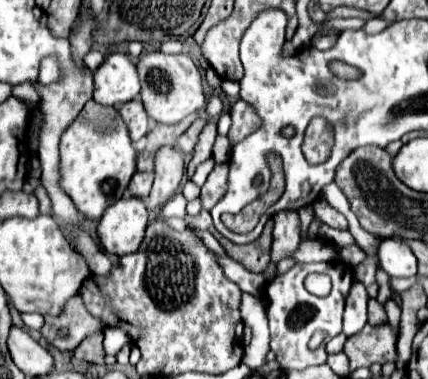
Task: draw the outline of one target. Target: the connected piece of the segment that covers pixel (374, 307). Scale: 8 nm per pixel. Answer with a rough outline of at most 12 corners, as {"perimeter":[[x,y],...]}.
{"perimeter":[[373,298],[368,301],[368,323],[386,323],[384,307]]}

